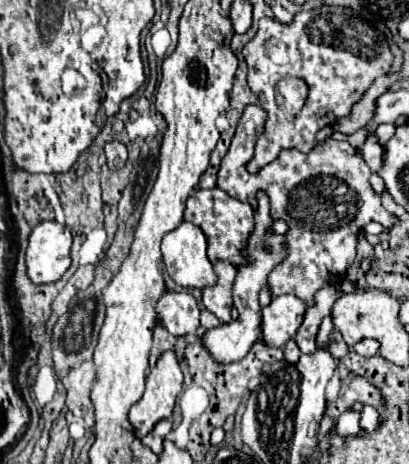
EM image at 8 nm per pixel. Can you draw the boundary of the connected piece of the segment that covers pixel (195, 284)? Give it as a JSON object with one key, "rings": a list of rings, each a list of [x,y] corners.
{"rings":[[[183,221],[175,231],[167,233],[161,241],[161,253],[163,253],[165,269],[177,285],[187,289],[205,289],[209,285],[215,285],[217,275],[213,271],[211,261],[207,259],[207,239],[197,225]]]}

